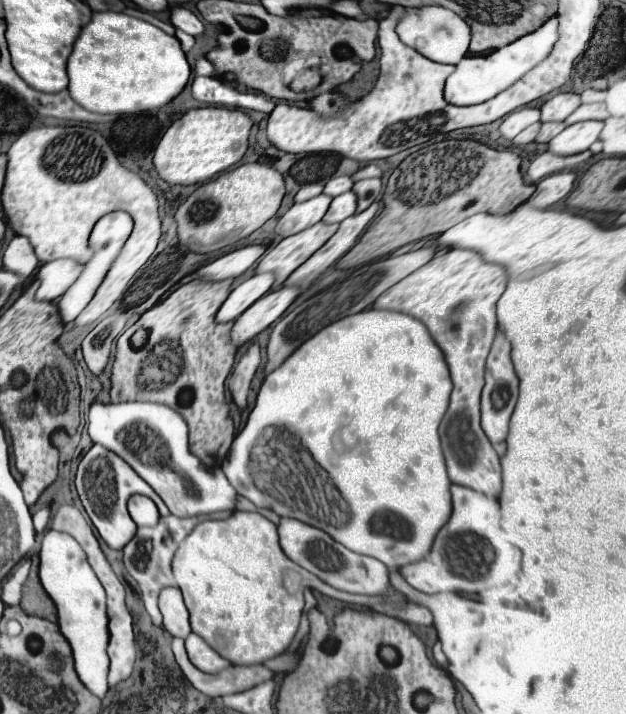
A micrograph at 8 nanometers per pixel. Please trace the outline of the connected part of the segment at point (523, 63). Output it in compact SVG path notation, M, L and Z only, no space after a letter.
M551 17L545 25L535 29L533 33L517 39L515 43L497 49L489 55L465 57L455 73L451 75L451 103L453 105L477 105L493 99L507 87L511 87L517 79L521 79L529 69L533 69L539 61L543 61L557 41L557 19Z

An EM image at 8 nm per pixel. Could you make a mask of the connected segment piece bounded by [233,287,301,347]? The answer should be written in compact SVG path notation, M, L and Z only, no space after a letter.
M283 287L277 291L269 291L257 303L253 303L247 313L243 313L233 325L233 341L237 347L251 343L261 331L273 325L299 297L299 287Z

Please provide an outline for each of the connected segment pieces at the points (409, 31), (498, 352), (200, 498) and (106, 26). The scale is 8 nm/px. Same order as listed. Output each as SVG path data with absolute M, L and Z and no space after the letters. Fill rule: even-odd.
M425 5L425 7L409 7L405 9L405 15L399 19L395 27L399 39L419 51L423 57L435 61L435 63L449 63L457 65L467 53L471 43L471 27L451 9L439 7L439 5Z
M499 331L495 337L495 343L491 347L491 353L487 357L487 375L485 375L483 395L481 395L481 425L493 445L505 443L507 431L509 431L509 421L511 421L511 411L515 409L517 395L519 395L519 379L515 375L509 353L511 353L511 345L505 339L505 335Z
M141 401L117 405L93 403L87 421L87 431L93 443L101 443L103 447L123 457L147 483L151 483L151 487L161 495L173 515L195 517L215 511L235 511L239 493L235 491L235 487L231 487L229 479L223 473L207 469L195 455L191 455L187 423L181 421L181 415L175 413L171 407ZM175 457L193 459L191 463L183 459L173 461Z
M93 13L67 61L71 97L93 113L141 113L173 101L189 81L191 67L175 37L125 13Z

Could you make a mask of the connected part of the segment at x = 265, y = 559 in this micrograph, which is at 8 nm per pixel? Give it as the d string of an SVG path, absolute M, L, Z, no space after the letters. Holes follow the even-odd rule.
M235 511L229 519L199 523L177 549L173 559L173 575L179 589L183 591L185 605L191 613L193 631L201 635L207 643L211 643L211 647L219 651L219 655L223 655L235 665L265 663L267 659L273 659L285 653L301 623L301 615L305 607L305 597L303 597L305 589L311 589L311 587L333 589L331 585L321 583L317 575L307 573L303 567L299 567L297 563L287 559L287 555L283 555L283 549L279 547L279 533L275 523L271 523L259 513L245 513L245 511ZM207 547L243 547L243 579L227 579L227 575L223 575L223 559L215 563L215 559L207 555ZM197 617L199 619L203 617L203 621L209 617L211 623L219 621L219 625L209 625L205 629L197 623Z

